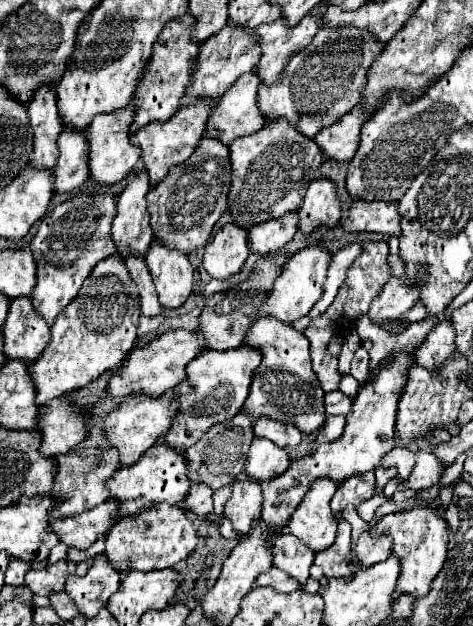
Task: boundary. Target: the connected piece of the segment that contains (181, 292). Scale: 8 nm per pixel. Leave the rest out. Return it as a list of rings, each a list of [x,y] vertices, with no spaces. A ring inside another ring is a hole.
[[[153,240],[145,264],[153,276],[153,284],[163,308],[179,308],[193,292],[193,266],[187,256],[177,250],[167,250]]]

